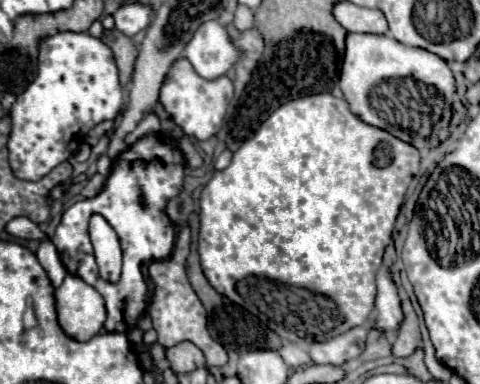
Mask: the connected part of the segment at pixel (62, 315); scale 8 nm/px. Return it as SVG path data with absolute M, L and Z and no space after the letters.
M68 274L54 292L58 324L66 336L86 342L100 332L106 320L102 296L80 276Z

